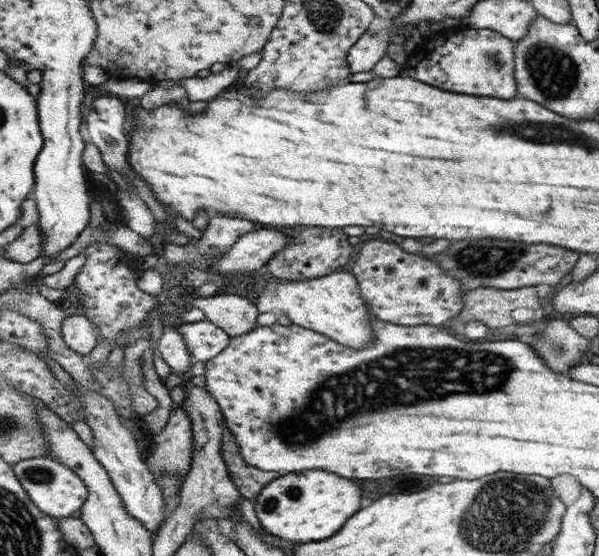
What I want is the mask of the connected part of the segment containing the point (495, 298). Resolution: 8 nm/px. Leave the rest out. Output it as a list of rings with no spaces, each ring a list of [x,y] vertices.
[[[478,287],[466,291],[462,298],[462,312],[456,319],[452,319],[450,327],[463,325],[467,322],[478,320],[489,328],[502,328],[512,325],[514,321],[522,320],[525,324],[535,325],[545,320],[545,311],[541,307],[540,298],[536,287],[518,287],[514,290],[500,290],[492,287]]]

